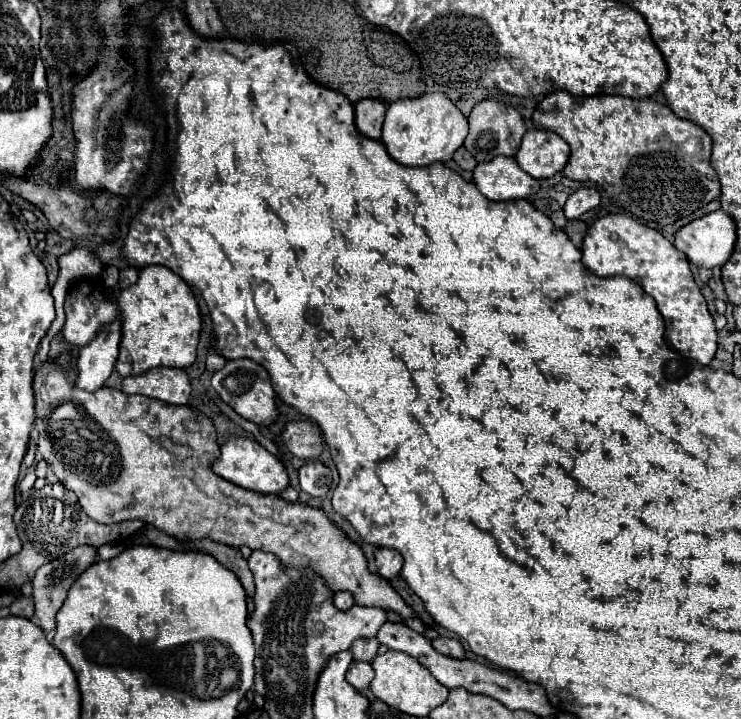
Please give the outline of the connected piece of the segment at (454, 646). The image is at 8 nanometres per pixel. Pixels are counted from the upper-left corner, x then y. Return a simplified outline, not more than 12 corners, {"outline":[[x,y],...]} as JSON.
{"outline":[[437,637],[431,645],[455,659],[465,659],[457,639]]}

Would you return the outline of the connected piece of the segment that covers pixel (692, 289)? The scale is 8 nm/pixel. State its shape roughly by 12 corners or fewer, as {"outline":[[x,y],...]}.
{"outline":[[627,215],[583,239],[585,267],[655,299],[667,339],[701,365],[715,321],[687,257]]}

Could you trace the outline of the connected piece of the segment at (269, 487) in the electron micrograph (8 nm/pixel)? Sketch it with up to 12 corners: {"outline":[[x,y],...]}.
{"outline":[[231,435],[211,469],[257,493],[289,485],[259,441]]}

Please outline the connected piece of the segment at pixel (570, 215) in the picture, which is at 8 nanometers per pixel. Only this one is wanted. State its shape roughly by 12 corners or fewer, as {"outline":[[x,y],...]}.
{"outline":[[583,187],[569,195],[563,207],[567,219],[577,219],[597,207],[595,187]]}

